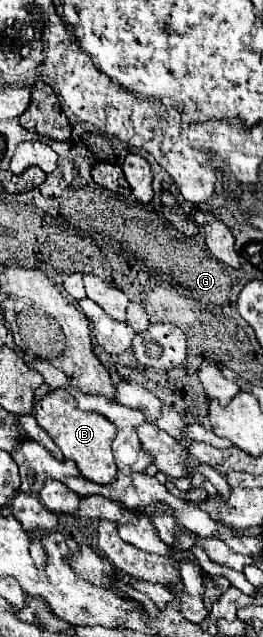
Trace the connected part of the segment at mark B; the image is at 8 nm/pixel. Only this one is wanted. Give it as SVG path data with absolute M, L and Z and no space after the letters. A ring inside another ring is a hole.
M53 390L47 396L43 396L39 402L35 402L35 418L41 428L47 430L47 434L55 440L55 444L61 448L65 458L73 460L81 474L95 482L95 484L111 484L117 476L117 466L113 460L111 444L115 440L115 424L111 424L103 414L99 412L83 412L77 408L75 398L67 390Z

